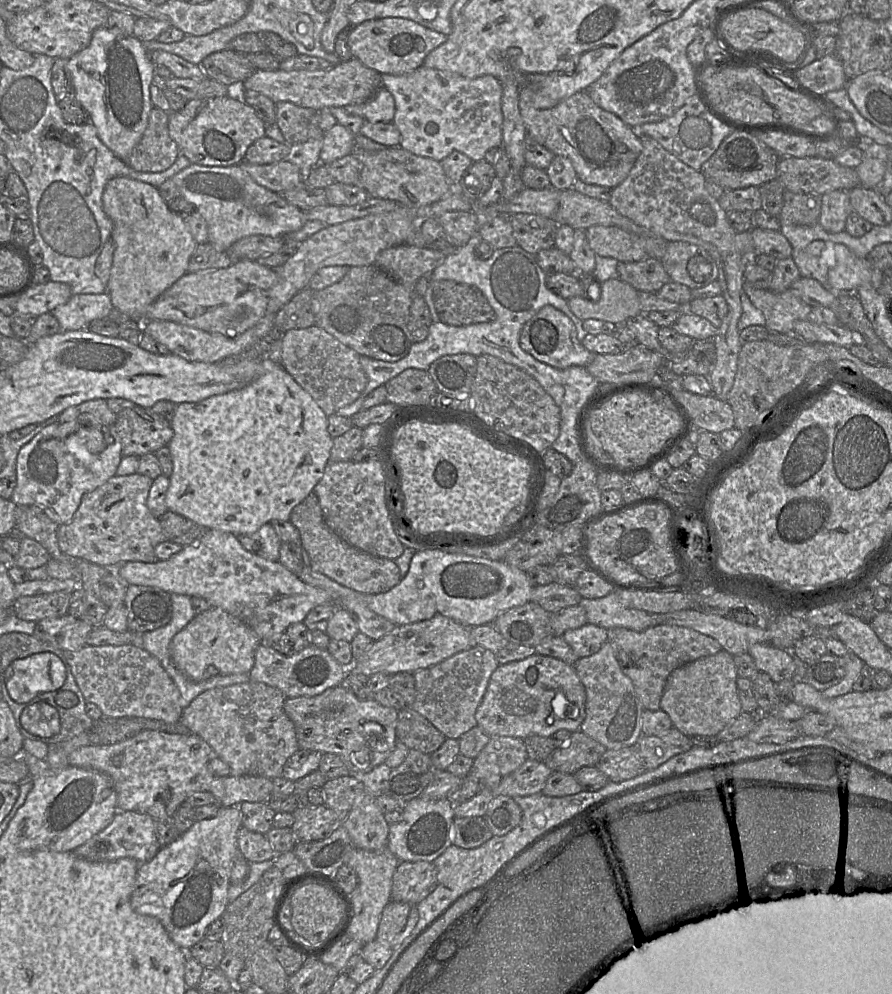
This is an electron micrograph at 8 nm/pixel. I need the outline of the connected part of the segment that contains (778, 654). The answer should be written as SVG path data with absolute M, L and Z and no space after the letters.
M755 643L750 646L748 653L754 659L758 671L769 674L774 682L797 679L794 655L790 650L770 643Z

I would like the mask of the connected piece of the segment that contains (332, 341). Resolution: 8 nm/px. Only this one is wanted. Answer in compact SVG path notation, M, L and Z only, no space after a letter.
M316 325L284 332L279 358L282 367L311 395L327 416L353 403L367 385L360 355Z

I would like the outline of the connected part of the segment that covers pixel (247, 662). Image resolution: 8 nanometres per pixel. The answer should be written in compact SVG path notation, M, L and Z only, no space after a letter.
M219 607L196 614L172 639L170 653L175 666L192 681L203 681L214 676L249 673L255 661L255 651L261 643L256 633L240 619Z

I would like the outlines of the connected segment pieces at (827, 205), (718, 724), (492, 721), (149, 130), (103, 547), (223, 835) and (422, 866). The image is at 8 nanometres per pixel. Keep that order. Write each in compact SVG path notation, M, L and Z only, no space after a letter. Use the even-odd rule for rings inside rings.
M833 190L821 195L821 210L818 223L829 233L845 230L845 224L852 207L849 192Z
M724 649L686 663L669 675L660 701L660 709L669 715L675 728L689 737L716 736L743 712L737 678L734 656Z
M535 653L534 655L531 655L523 660L512 661L504 665L499 665L496 668L496 670L492 673L490 677L488 687L486 689L484 697L482 698L482 701L480 702L477 708L475 718L476 718L477 726L479 726L489 736L511 736L511 737L525 739L530 735L550 737L556 731L561 729L569 730L572 733L576 732L580 730L585 715L586 715L586 691L583 683L581 682L580 678L576 673L574 665L567 664L564 661L551 656L545 656ZM573 704L576 704L578 707L578 710L575 714L572 712Z
M153 107L148 125L126 164L139 172L158 173L170 168L179 157L180 150L169 135L169 112Z
M138 473L115 475L86 493L73 519L58 527L57 539L61 551L100 566L121 565L131 561L157 561L155 547L167 541L167 538L159 519L152 515L147 506L152 483L150 477Z
M221 807L215 817L195 821L175 841L160 847L151 860L139 865L135 887L130 898L132 909L139 914L158 919L171 940L182 949L189 950L205 937L209 925L221 918L229 905L230 876L233 865L240 855L238 831L241 827L241 811L237 807Z
M400 861L392 878L391 900L418 904L437 884L432 862Z

